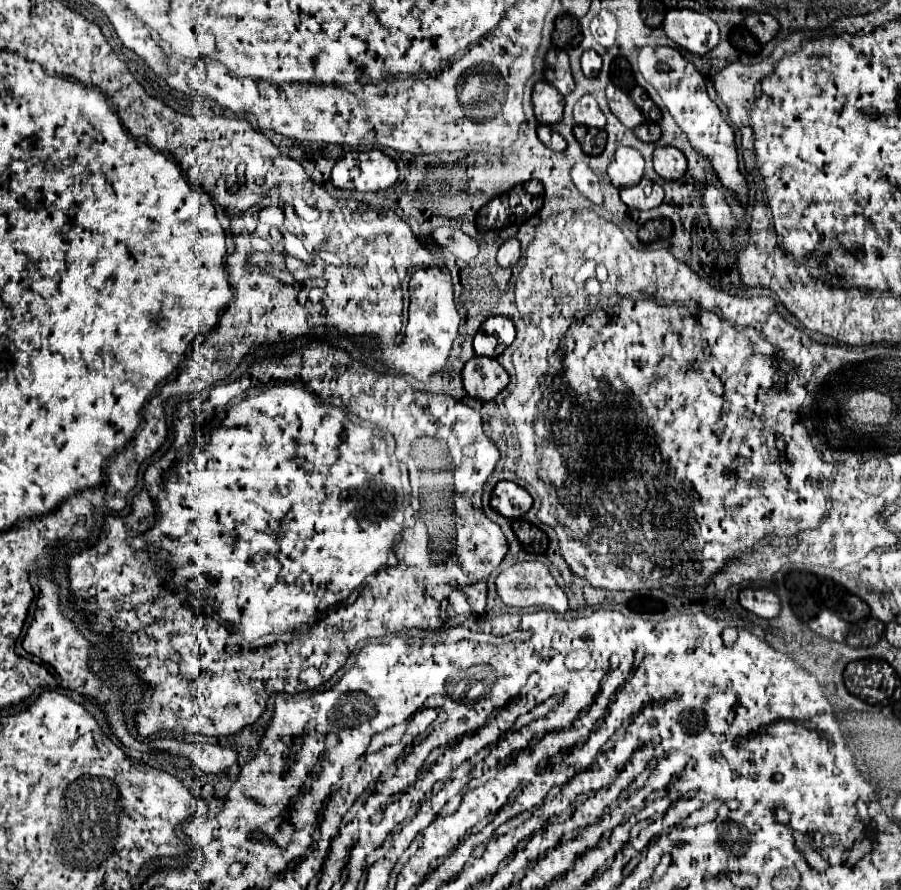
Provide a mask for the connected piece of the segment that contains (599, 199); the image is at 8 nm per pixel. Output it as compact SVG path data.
M577 163L571 169L571 177L575 187L595 205L603 203L603 195L601 195L601 187L599 187L599 179L595 177L595 173L591 171L591 167L587 163Z

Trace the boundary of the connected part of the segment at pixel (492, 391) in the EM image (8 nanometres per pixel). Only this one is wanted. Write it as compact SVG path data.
M473 357L465 363L463 385L467 395L483 401L495 399L509 383L509 373L491 357Z

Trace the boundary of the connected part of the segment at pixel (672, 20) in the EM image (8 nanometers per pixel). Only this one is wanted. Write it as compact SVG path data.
M671 9L663 21L665 35L683 49L705 55L719 43L719 27L713 19L691 9Z

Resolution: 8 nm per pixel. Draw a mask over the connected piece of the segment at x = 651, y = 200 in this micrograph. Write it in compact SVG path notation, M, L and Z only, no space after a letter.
M643 177L637 185L621 187L619 195L621 195L621 199L623 199L623 203L627 207L639 209L639 211L653 209L653 207L661 205L661 201L663 201L663 189L661 189L661 185L657 185L655 181L651 181L647 177Z

